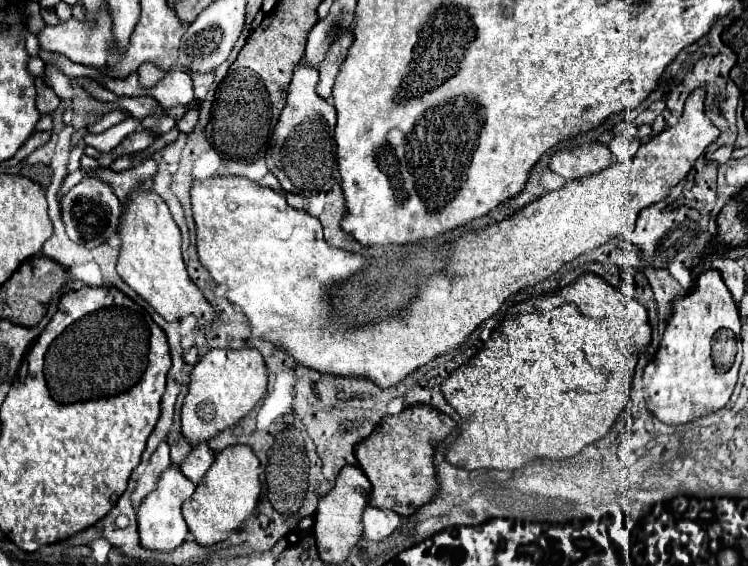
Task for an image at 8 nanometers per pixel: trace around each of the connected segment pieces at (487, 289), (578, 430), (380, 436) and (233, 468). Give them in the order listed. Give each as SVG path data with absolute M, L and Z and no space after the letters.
M695 90L687 102L683 116L671 128L653 136L649 142L639 146L639 152L629 164L615 162L599 174L569 180L559 190L547 192L525 208L517 210L513 216L497 222L481 232L461 236L457 244L445 244L451 260L441 272L433 272L419 290L419 300L411 302L397 318L387 318L371 324L369 328L347 328L339 322L331 306L329 288L343 282L351 274L359 272L367 260L361 254L351 254L333 248L323 238L323 228L317 218L305 210L295 210L285 202L285 196L259 186L257 182L241 176L217 176L209 180L195 180L191 186L191 206L193 220L197 228L197 254L199 262L209 270L217 284L227 286L227 300L237 304L251 322L253 334L271 340L279 348L287 350L297 362L335 376L357 376L369 378L381 388L389 388L405 380L411 372L459 348L467 336L487 318L499 312L503 302L527 290L551 274L555 274L565 262L595 250L609 242L611 238L633 232L635 220L643 208L661 202L673 186L677 186L687 172L693 168L695 160L705 152L705 148L715 142L719 130L711 124L703 110L703 90Z
M585 274L581 276L575 284L557 290L553 296L535 296L527 302L519 302L513 308L509 308L511 312L507 314L507 318L499 324L499 328L495 328L489 336L489 340L485 342L483 350L471 358L467 364L463 364L461 368L457 368L441 386L441 392L447 400L447 404L451 404L457 414L465 420L461 426L461 434L459 438L453 442L453 446L447 452L447 460L459 468L465 470L477 470L477 468L495 468L495 470L517 470L521 466L525 466L525 462L531 462L535 458L551 458L551 460L561 460L561 458L569 458L579 454L587 444L597 442L599 438L603 438L609 428L613 426L613 422L617 420L617 416L621 414L621 410L625 408L625 404L629 402L629 388L631 388L631 376L635 372L637 360L639 360L639 352L643 352L649 344L651 344L651 326L647 322L647 310L635 300L629 298L625 294L621 294L621 290L611 288L603 278L595 276L595 274Z
M411 406L411 408L405 408L397 416L383 418L379 428L369 438L365 438L363 442L359 442L355 446L355 456L357 456L359 468L365 472L365 476L373 484L371 506L381 508L381 510L393 510L399 516L411 516L421 506L431 502L439 492L439 482L437 482L437 476L435 476L435 464L433 464L435 446L443 438L447 438L453 428L455 428L455 422L447 414L441 414L441 412L437 412L435 408L429 408L429 406Z
M237 444L215 454L215 462L207 470L207 476L201 480L191 500L183 504L183 518L189 532L195 536L195 542L201 546L213 546L225 540L231 532L241 530L257 506L259 492L259 460L249 446Z

